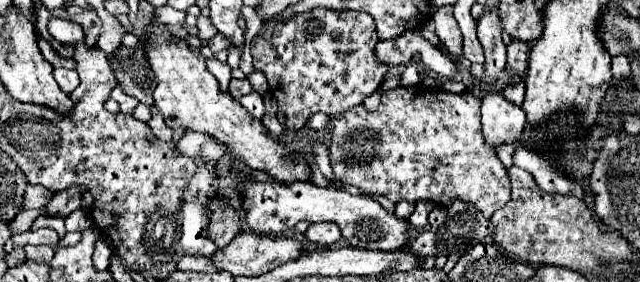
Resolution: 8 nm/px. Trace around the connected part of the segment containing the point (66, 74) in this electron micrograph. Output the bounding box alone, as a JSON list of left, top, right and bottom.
[54,68,80,94]

